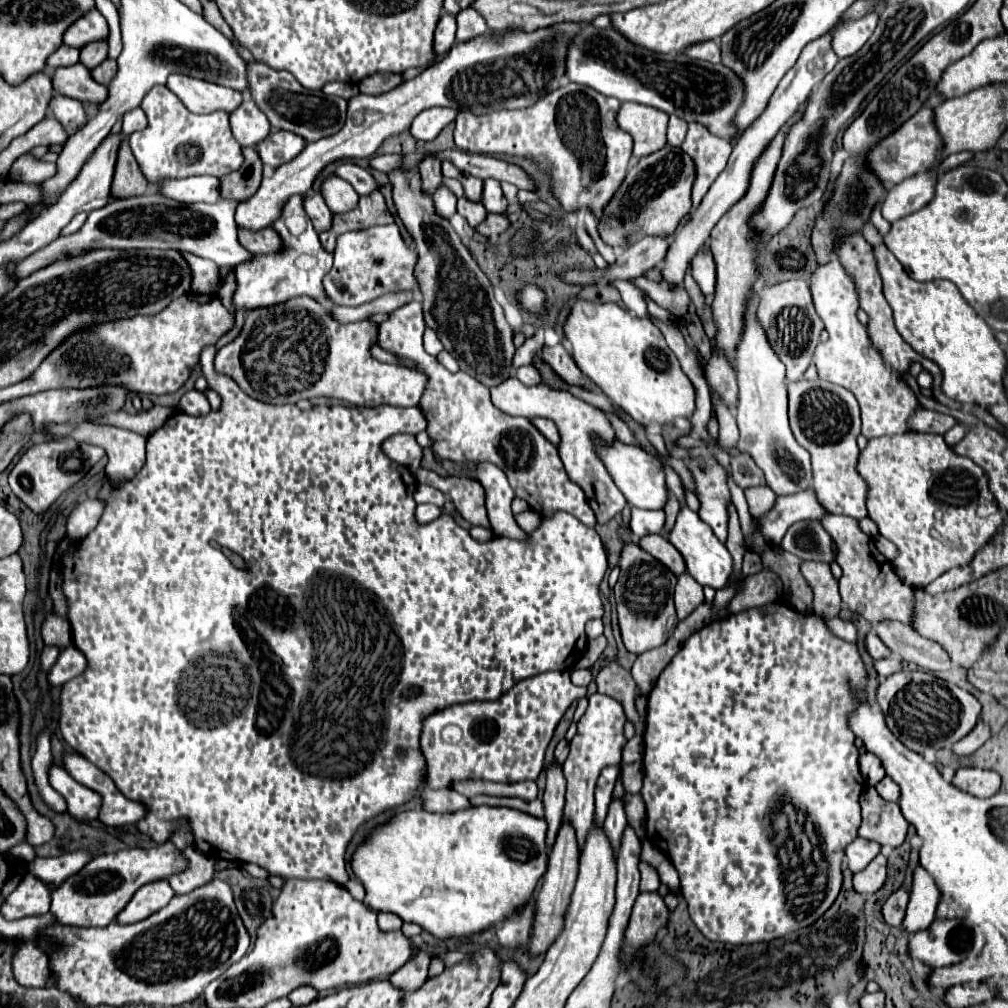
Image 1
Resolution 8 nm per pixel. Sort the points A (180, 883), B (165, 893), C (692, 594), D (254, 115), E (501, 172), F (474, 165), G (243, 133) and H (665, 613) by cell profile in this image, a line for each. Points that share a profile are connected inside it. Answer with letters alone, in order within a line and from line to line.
A
B
C
D G
E F
H

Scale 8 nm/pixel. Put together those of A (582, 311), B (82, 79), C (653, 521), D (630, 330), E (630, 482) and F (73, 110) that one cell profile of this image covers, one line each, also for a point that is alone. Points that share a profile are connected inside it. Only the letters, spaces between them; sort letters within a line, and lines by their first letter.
A D
B
C
E
F

